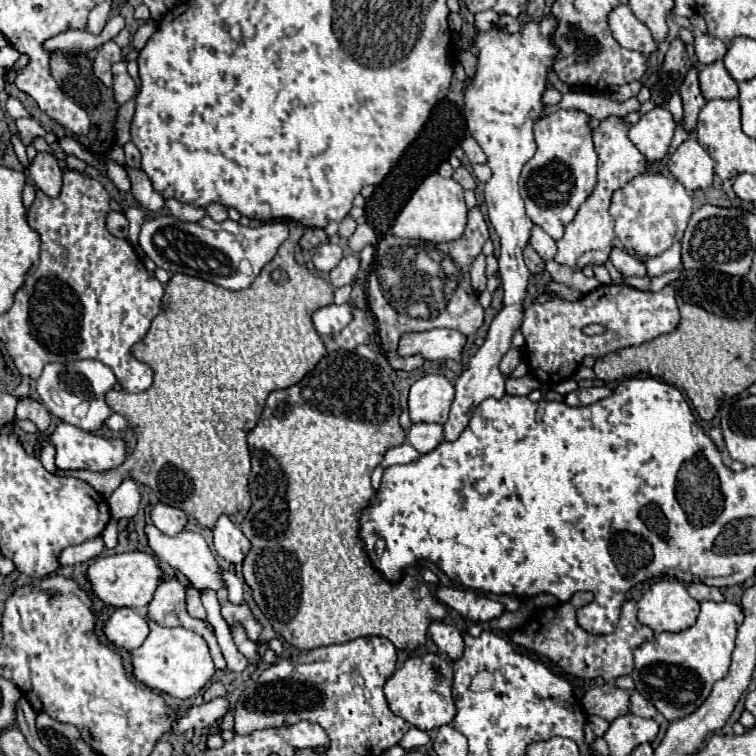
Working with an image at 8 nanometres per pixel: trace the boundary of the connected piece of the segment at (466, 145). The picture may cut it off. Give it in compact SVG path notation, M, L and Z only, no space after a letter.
M472 137L464 139L462 149L464 149L464 153L466 153L466 157L468 157L468 161L470 161L472 165L476 165L476 163L486 163L486 155L484 155L484 151L480 149L480 145L478 145Z

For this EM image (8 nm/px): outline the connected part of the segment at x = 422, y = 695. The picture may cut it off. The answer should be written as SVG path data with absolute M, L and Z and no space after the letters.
M436 653L408 657L400 665L400 669L396 669L394 675L386 681L384 695L394 715L402 717L412 727L430 733L434 729L450 725L456 715L456 707L452 699L452 679L454 679L454 669L448 661L444 661L444 657Z

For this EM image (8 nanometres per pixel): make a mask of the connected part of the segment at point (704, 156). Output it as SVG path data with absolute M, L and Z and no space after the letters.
M688 137L670 157L668 169L688 191L696 191L712 185L714 165L704 147L694 137Z

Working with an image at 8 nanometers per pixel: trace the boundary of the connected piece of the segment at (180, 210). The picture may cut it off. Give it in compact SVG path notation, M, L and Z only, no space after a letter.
M166 199L166 207L180 221L200 221L206 215L204 209L192 207L192 205L186 205L186 203L180 203L178 199Z

